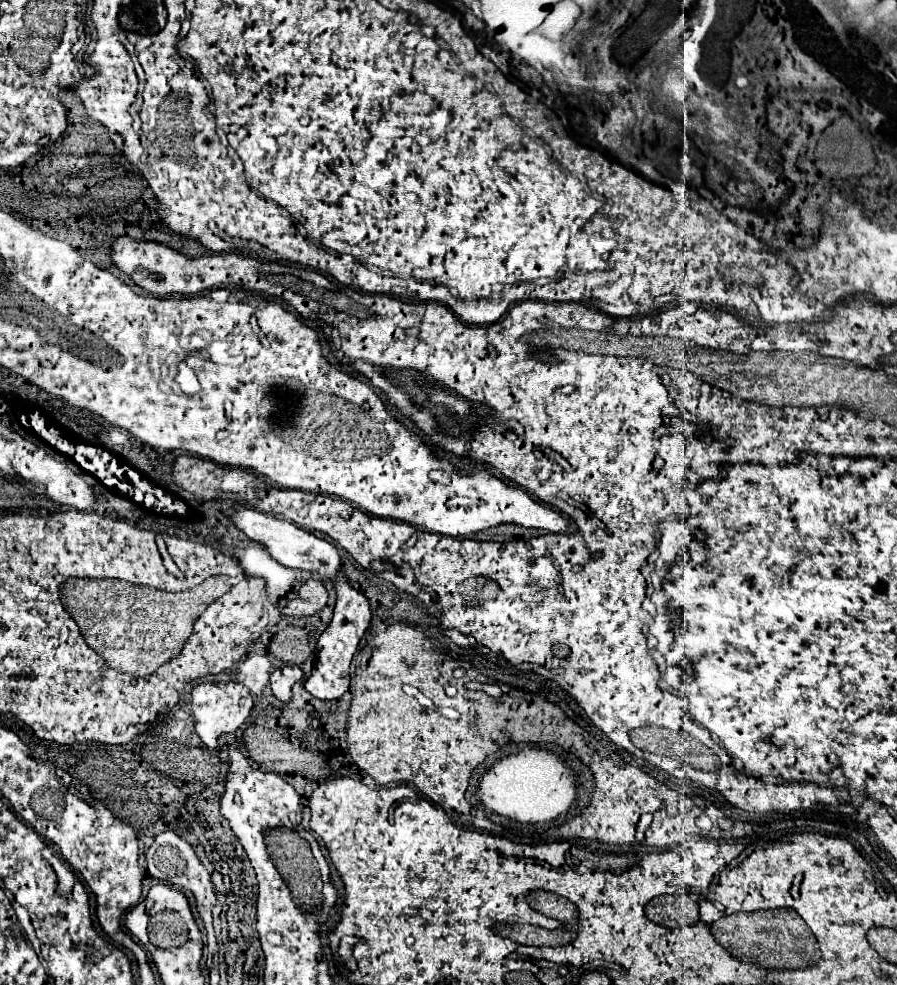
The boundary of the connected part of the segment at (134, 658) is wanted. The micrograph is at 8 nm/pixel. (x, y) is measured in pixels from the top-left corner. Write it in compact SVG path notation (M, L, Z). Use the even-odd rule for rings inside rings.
M211 576L187 592L163 592L151 586L135 586L119 578L73 578L61 584L59 596L67 604L67 612L79 626L83 644L101 660L119 672L145 676L155 672L163 662L175 658L187 644L195 620L205 608L221 598L239 578Z

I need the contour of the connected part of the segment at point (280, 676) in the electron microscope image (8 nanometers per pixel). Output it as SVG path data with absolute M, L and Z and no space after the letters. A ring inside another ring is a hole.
M297 666L277 668L277 670L271 672L271 690L273 690L273 694L275 694L281 702L289 702L291 696L293 696L291 686L293 686L297 680L303 680L301 668L297 668Z

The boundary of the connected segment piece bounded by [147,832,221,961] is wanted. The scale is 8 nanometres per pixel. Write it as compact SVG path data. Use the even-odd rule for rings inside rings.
M163 832L155 838L151 848L147 850L147 870L149 870L149 876L153 876L157 880L163 880L163 882L175 886L177 890L183 890L183 892L189 890L195 896L199 916L201 916L201 920L205 924L205 930L207 930L206 948L208 948L208 959L209 956L212 956L210 961L218 960L219 944L221 942L217 938L217 922L219 922L219 918L217 918L219 916L219 912L217 912L217 894L215 894L213 884L211 884L209 872L199 862L193 848L183 838L179 838L175 832Z

